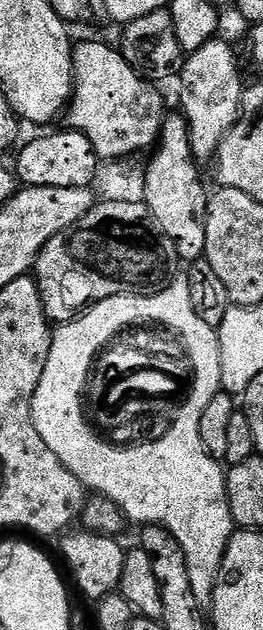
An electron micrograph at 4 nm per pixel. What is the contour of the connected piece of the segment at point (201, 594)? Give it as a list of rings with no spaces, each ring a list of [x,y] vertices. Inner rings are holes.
[[[183,276],[176,277],[158,294],[122,294],[96,302],[78,318],[62,323],[52,333],[49,360],[45,360],[45,372],[41,376],[41,384],[37,384],[31,405],[33,424],[37,432],[41,432],[41,440],[49,444],[61,464],[65,464],[65,468],[69,468],[69,472],[81,480],[84,488],[113,500],[128,523],[139,522],[140,527],[161,526],[174,536],[189,564],[193,596],[204,604],[211,601],[221,560],[236,529],[229,512],[224,467],[220,459],[205,452],[199,431],[201,412],[205,412],[209,400],[223,390],[219,347],[212,341],[212,330],[213,327],[202,322],[197,312],[193,312],[189,284]],[[139,318],[160,318],[189,324],[189,354],[197,370],[197,396],[193,399],[195,407],[192,414],[177,415],[175,423],[156,442],[127,446],[122,450],[119,446],[102,442],[87,427],[83,419],[82,394],[87,386],[87,373],[95,358],[97,362],[99,342],[119,330],[119,326],[136,322]]]

